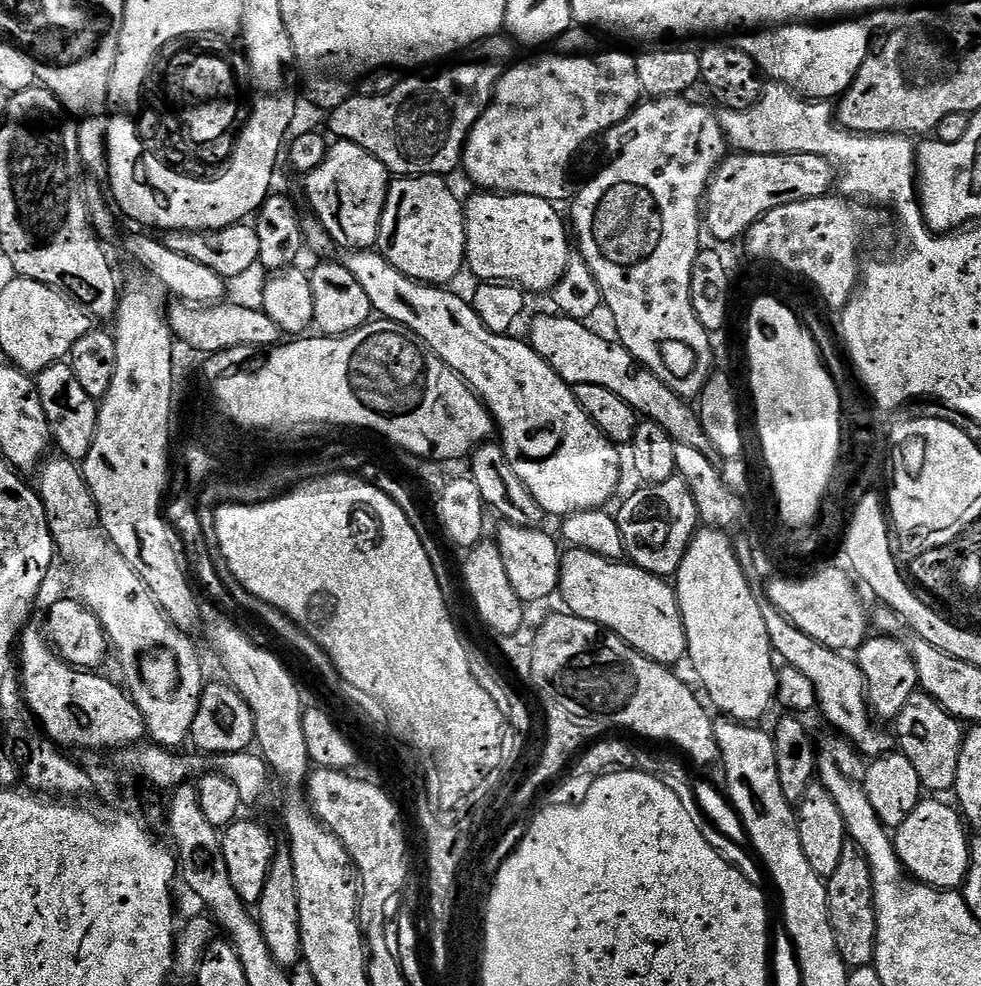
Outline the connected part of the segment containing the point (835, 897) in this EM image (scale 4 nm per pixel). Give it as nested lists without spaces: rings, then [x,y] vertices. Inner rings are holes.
[[[849,842],[842,850],[838,870],[828,885],[828,921],[838,942],[838,954],[850,970],[871,965],[876,958],[876,907],[870,862],[856,844]]]

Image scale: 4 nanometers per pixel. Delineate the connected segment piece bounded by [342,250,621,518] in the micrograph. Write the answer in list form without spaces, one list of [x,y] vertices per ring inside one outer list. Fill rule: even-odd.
[[[348,250],[345,251],[343,255],[342,263],[344,268],[350,270],[350,274],[354,274],[354,278],[358,278],[358,286],[362,286],[362,290],[366,290],[366,298],[370,298],[373,313],[375,313],[377,317],[392,321],[393,324],[406,326],[446,367],[453,368],[454,371],[465,380],[469,388],[480,397],[484,407],[487,408],[488,413],[492,415],[495,427],[498,429],[499,443],[504,446],[506,458],[510,458],[510,466],[514,466],[514,474],[518,474],[518,478],[522,478],[522,486],[526,486],[526,490],[530,490],[534,502],[538,502],[538,506],[542,506],[542,510],[545,514],[549,517],[560,516],[559,518],[567,518],[575,515],[576,512],[586,512],[591,508],[603,509],[605,505],[607,505],[604,503],[615,494],[616,487],[620,484],[621,449],[617,447],[617,445],[609,442],[602,434],[602,430],[598,430],[598,426],[588,417],[586,410],[582,410],[573,385],[564,381],[564,379],[538,355],[527,339],[515,340],[517,337],[512,334],[506,336],[494,334],[485,326],[482,322],[482,318],[478,318],[478,314],[465,297],[463,300],[462,297],[455,296],[454,293],[448,292],[452,290],[444,286],[433,286],[430,284],[422,284],[419,280],[411,280],[409,276],[402,274],[402,270],[395,268],[395,266],[388,261],[388,257],[379,251]]]

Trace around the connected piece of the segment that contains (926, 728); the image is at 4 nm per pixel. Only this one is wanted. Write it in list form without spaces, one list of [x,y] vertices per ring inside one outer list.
[[[923,692],[912,695],[894,721],[899,751],[914,762],[921,787],[932,794],[948,793],[955,787],[958,758],[961,756],[964,730],[956,717],[949,715],[936,700]]]

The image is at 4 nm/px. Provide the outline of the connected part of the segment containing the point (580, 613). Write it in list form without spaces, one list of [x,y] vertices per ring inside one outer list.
[[[572,548],[563,553],[560,561],[559,595],[564,595],[564,604],[569,613],[578,618],[600,624],[618,638],[622,638],[630,647],[646,658],[665,666],[676,666],[685,659],[688,639],[684,623],[680,617],[680,607],[676,601],[675,587],[667,579],[652,576],[631,562],[607,560],[598,554],[590,554],[581,548]]]

